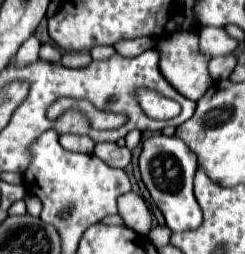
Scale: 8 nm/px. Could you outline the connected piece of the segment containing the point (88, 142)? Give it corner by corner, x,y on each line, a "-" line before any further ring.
65,134
65,136
59,136
59,142
69,152
91,154
93,148
95,148
95,142
89,136
71,136
71,134

